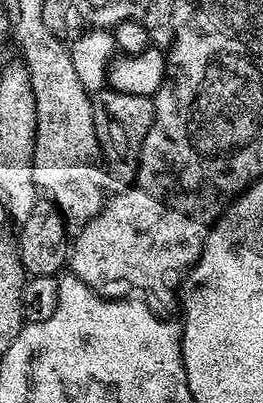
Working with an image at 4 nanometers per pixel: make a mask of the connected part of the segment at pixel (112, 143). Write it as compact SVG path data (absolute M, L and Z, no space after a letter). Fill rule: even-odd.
M102 90L93 97L94 129L98 135L101 155L110 163L108 172L123 182L133 181L138 172L138 159L142 143L154 121L154 102L151 97L140 94L124 94L113 90Z

